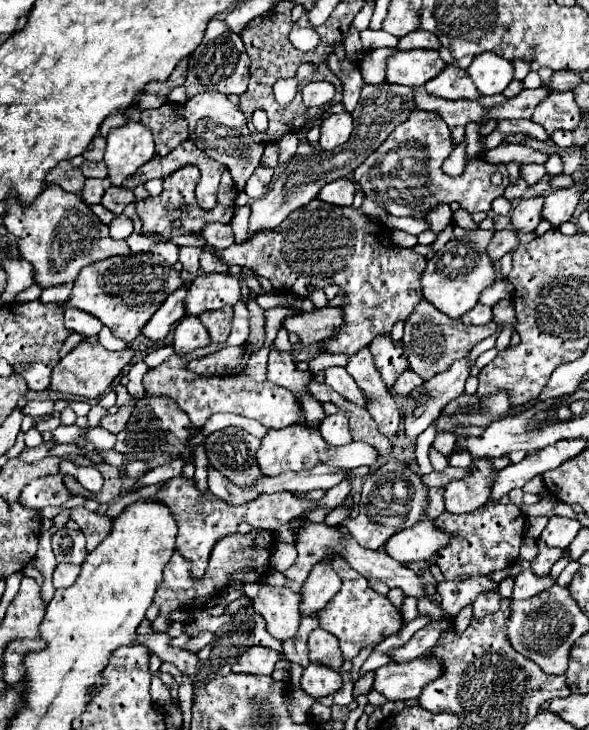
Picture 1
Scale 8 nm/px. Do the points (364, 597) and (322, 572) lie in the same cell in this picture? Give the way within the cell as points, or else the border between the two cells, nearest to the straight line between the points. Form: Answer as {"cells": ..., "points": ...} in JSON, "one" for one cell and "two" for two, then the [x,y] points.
{"cells":"two","points":[[316,615],[319,614],[319,611],[323,610],[323,607],[327,606],[331,597],[336,595],[342,587],[342,579],[332,566],[333,558]]}

